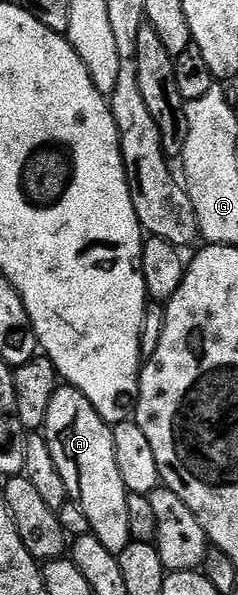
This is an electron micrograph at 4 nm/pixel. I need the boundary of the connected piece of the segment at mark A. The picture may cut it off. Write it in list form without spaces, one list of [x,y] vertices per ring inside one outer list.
[[[71,387],[57,388],[54,399],[50,399],[50,411],[46,411],[46,423],[42,430],[50,455],[54,455],[54,467],[66,483],[69,498],[86,515],[91,536],[106,547],[106,551],[119,555],[126,551],[132,541],[130,522],[127,521],[126,499],[129,491],[122,483],[118,471],[118,459],[114,459],[113,426],[107,425],[98,411],[82,395],[82,391]]]

